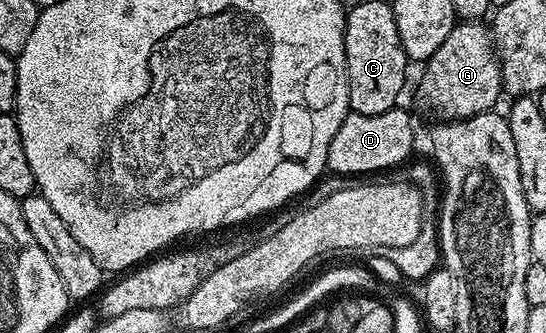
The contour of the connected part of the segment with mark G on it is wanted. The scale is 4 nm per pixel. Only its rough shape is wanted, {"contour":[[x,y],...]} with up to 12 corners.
{"contour":[[459,21],[424,63],[418,102],[489,114],[502,64],[485,21]]}

